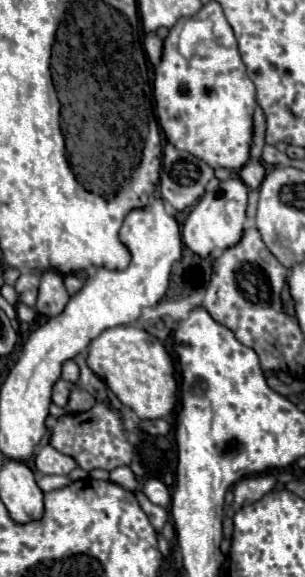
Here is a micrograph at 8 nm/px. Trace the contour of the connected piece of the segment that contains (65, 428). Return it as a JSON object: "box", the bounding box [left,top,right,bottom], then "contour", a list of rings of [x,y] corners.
{"box":[46,403,132,471],"contour":[[[96,403],[90,411],[77,412],[76,415],[65,414],[57,419],[48,417],[46,427],[52,431],[50,445],[60,453],[74,457],[78,467],[84,471],[92,471],[96,467],[112,471],[120,465],[130,465],[132,445],[128,443],[128,433],[122,427],[120,413],[110,409],[106,403]]]}

